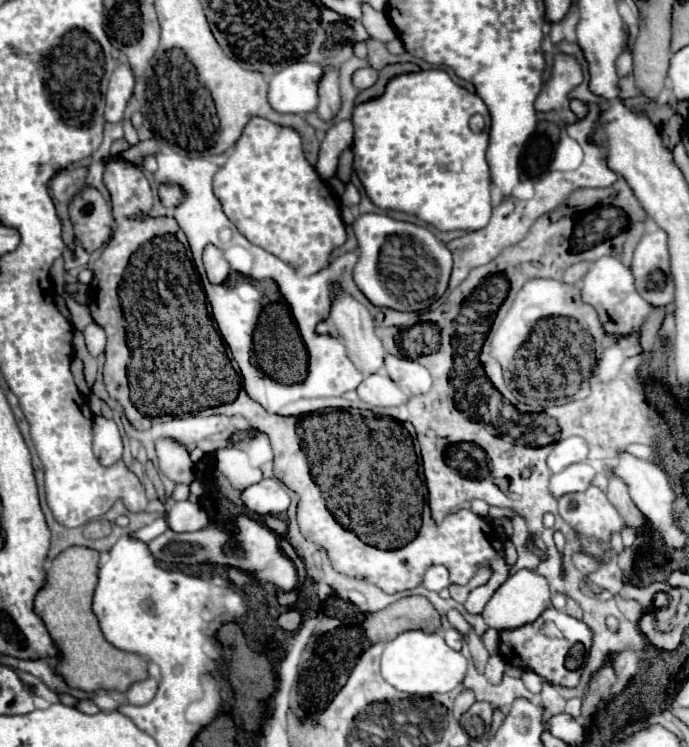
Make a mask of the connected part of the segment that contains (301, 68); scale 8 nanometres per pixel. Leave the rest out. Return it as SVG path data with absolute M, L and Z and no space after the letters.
M291 63L269 81L269 103L279 113L309 113L317 107L317 81L323 67L317 63Z

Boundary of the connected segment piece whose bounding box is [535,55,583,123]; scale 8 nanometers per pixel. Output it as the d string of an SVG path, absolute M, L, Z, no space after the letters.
M557 55L551 79L543 85L541 95L537 97L535 109L541 113L555 111L563 123L573 123L573 119L577 119L577 117L569 111L567 93L581 81L583 81L583 75L581 75L581 69L579 69L579 63L575 61L575 57Z

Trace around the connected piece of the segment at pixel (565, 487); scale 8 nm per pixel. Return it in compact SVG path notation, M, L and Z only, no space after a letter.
M573 463L565 467L561 473L555 473L551 477L551 493L553 497L561 497L565 493L575 493L575 491L585 491L593 481L593 467L587 463Z

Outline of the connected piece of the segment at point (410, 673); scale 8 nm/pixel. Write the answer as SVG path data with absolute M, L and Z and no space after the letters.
M405 631L393 641L385 645L381 657L381 675L387 683L391 683L397 691L409 695L433 695L447 693L459 687L467 673L467 659L461 651L451 649L441 633L425 633L425 631Z

